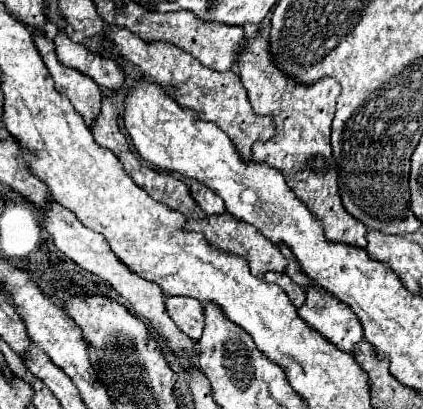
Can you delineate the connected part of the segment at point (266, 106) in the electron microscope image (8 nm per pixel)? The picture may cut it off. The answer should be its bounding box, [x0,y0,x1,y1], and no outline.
[237,31,367,247]

